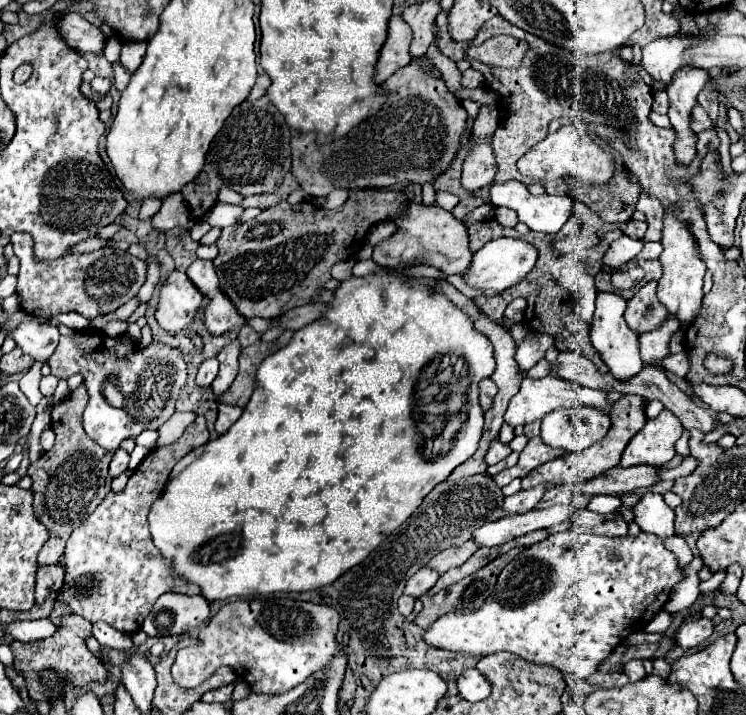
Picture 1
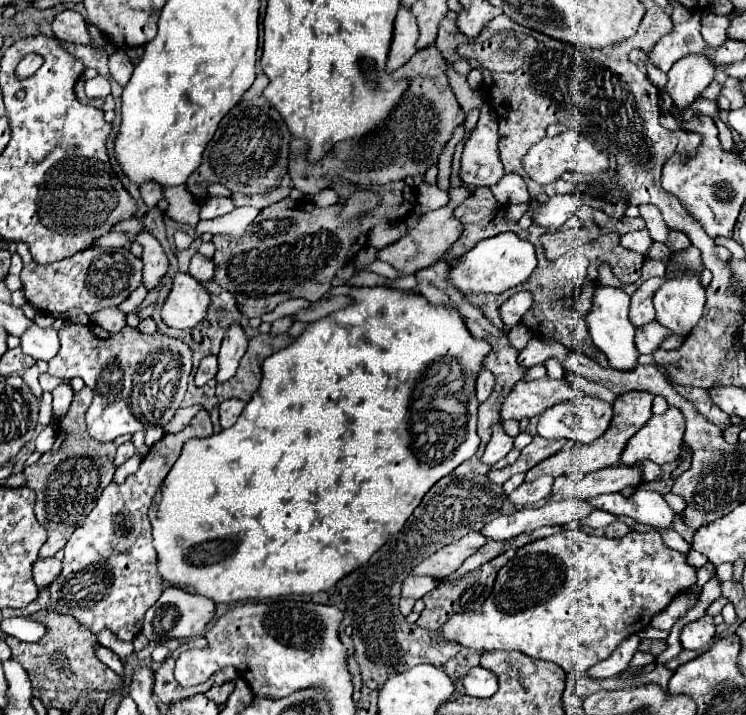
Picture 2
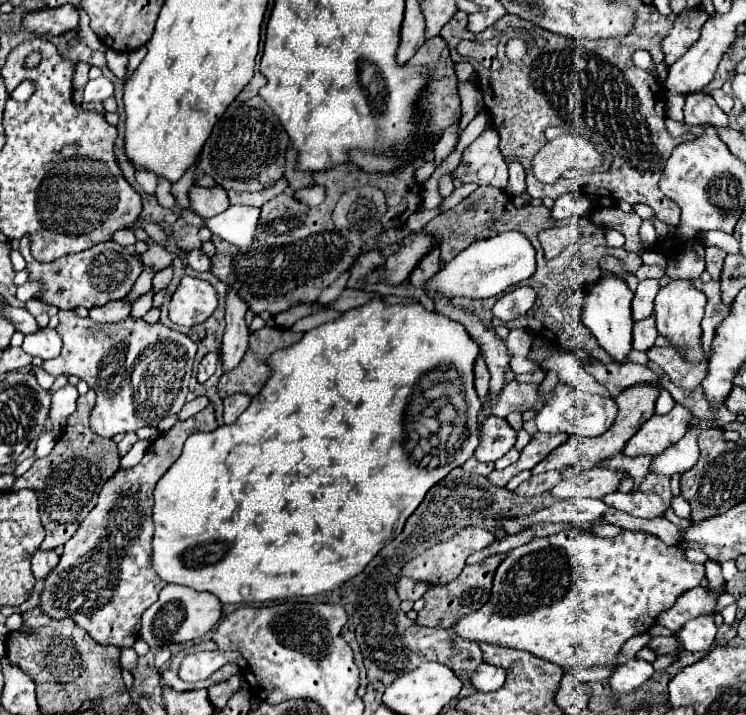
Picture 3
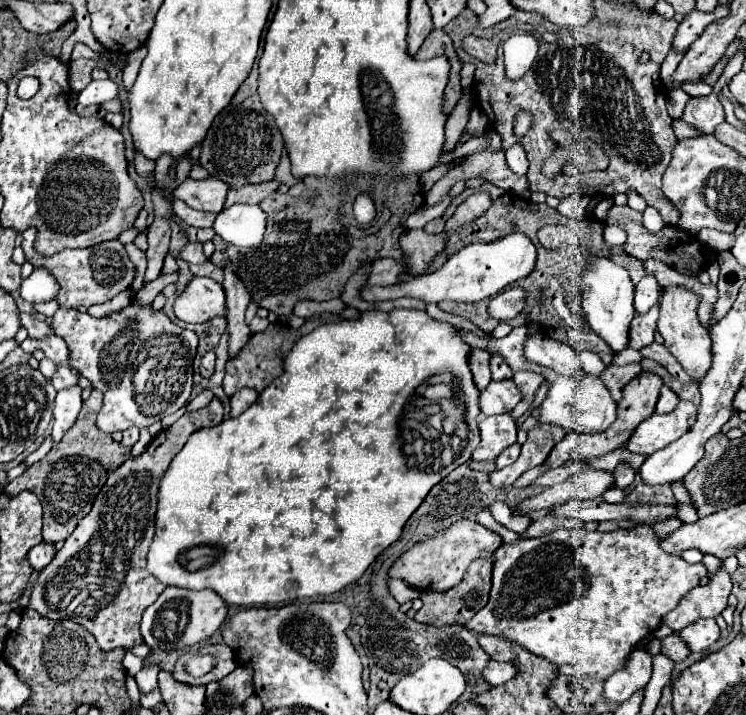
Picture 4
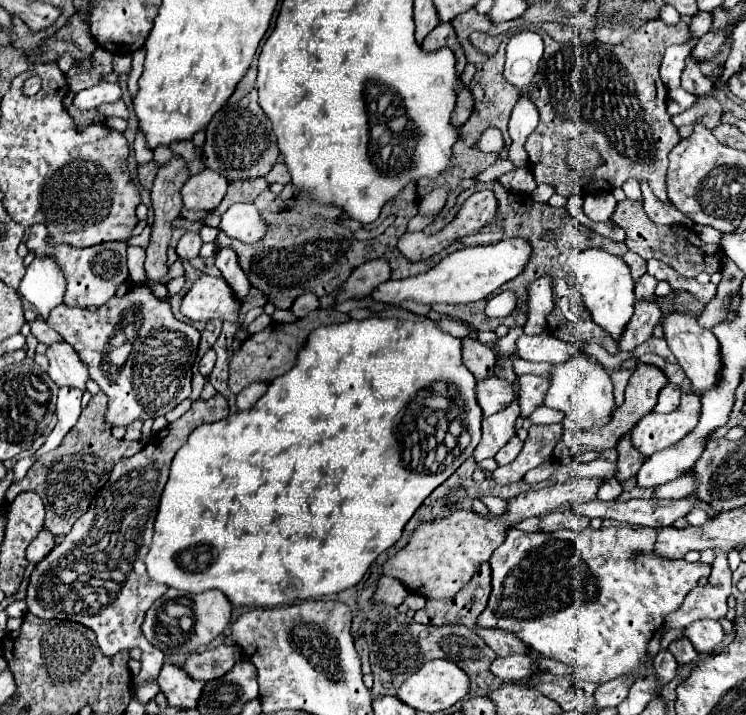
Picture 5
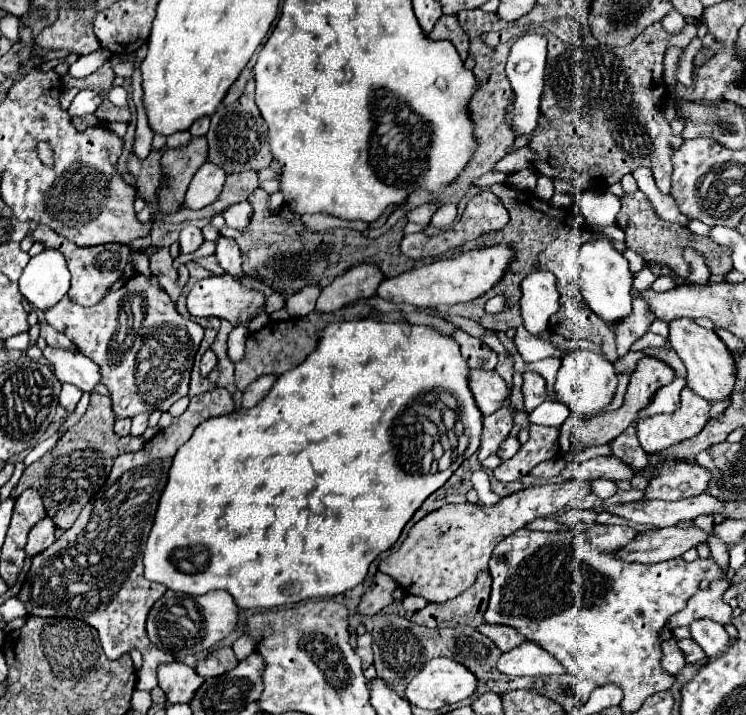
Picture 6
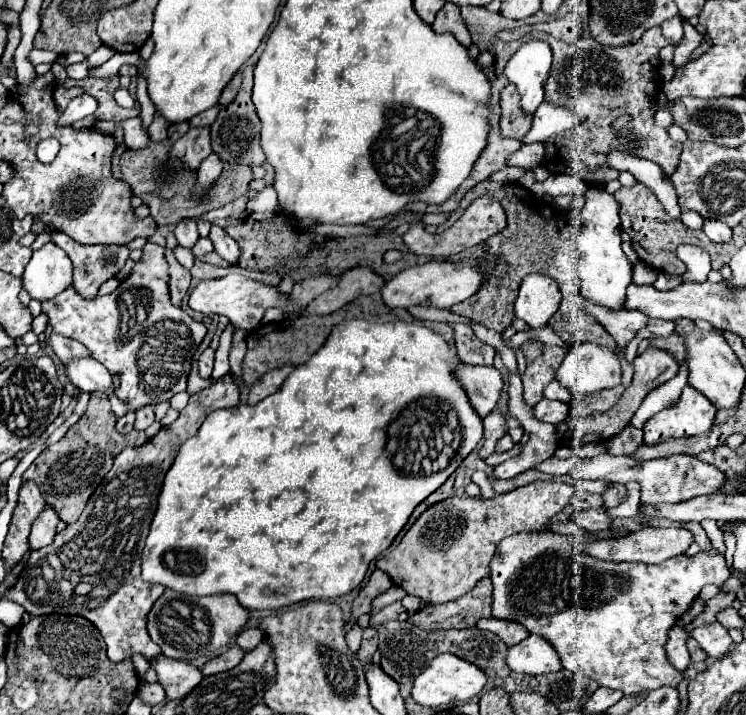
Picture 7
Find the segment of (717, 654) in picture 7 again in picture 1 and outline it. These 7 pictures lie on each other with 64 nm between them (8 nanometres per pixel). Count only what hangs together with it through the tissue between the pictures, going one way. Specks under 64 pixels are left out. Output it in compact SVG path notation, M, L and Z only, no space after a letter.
M698 618L694 622L684 624L678 632L676 632L676 644L684 650L692 650L702 646L714 632L714 624L708 618Z

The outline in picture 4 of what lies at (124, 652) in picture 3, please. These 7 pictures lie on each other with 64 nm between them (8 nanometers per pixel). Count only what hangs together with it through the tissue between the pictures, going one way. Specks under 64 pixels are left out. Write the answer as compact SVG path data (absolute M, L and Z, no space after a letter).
M130 650L124 654L124 658L122 658L122 666L126 668L126 672L130 674L130 676L136 676L140 670L142 670L142 658L138 658L138 656L134 656Z

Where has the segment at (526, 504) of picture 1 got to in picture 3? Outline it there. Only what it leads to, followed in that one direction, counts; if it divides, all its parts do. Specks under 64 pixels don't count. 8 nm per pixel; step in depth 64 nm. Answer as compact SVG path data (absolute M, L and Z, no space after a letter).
M556 470L538 474L538 476L532 476L530 480L522 482L522 484L516 488L516 494L522 496L522 498L532 498L532 496L550 492L550 490L558 484L558 480L560 480L560 472L556 472Z

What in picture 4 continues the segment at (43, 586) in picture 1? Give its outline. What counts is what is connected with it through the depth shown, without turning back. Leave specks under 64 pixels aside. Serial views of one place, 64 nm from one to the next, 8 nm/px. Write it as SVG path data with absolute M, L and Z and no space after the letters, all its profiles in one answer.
M40 542L40 544L36 544L36 546L30 550L28 560L30 560L32 568L34 568L36 572L40 572L40 570L44 570L44 568L48 566L48 562L52 562L54 556L56 556L54 546L52 546L52 544L44 544L44 542Z

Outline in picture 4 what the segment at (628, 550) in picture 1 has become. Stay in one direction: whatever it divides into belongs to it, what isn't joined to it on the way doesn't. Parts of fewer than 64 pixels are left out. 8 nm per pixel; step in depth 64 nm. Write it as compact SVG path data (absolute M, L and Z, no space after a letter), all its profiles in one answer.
M482 510L476 522L500 534L504 546L494 552L490 600L464 624L464 628L476 634L500 636L556 666L578 666L588 680L606 680L610 674L624 668L634 646L652 634L664 614L676 608L680 598L708 574L702 562L688 564L682 556L664 552L660 548L660 538L650 526L628 526L614 532L590 532L586 528L554 530L542 538L520 540L516 532L498 524L490 510Z

